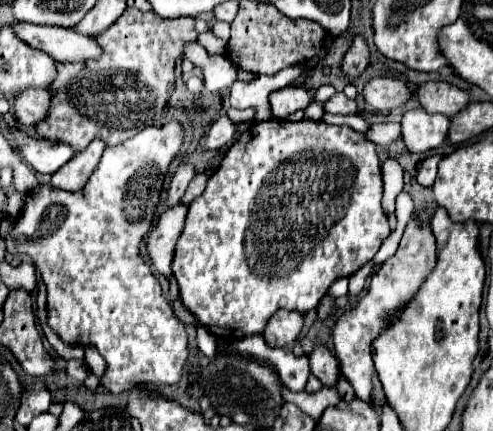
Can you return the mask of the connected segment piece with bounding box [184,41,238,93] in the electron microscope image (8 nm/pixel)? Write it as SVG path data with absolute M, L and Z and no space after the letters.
M190 41L184 45L184 57L194 63L204 75L204 86L210 93L218 93L236 81L236 67L224 55L210 55L202 45Z

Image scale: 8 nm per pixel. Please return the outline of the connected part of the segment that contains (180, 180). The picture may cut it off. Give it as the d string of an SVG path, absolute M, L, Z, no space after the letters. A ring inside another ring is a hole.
M180 165L180 167L178 167L178 171L174 173L172 183L170 183L166 207L172 207L172 205L176 205L176 203L182 199L182 195L186 193L190 181L194 179L194 175L196 175L196 169L194 169L192 165Z

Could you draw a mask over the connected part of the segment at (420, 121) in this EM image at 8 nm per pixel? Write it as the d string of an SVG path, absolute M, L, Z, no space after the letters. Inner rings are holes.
M410 109L402 117L402 137L412 153L424 153L440 147L448 139L448 129L448 117L432 115L424 109Z

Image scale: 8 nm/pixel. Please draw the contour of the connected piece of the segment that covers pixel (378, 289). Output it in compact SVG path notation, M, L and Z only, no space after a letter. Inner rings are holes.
M412 217L410 223L404 229L402 241L398 251L386 259L380 269L374 273L368 293L352 305L352 309L344 311L340 317L336 317L332 339L336 349L336 359L340 363L340 373L352 383L356 395L362 401L372 403L374 399L374 363L372 363L372 341L390 327L390 321L394 315L400 315L404 307L410 303L410 299L418 293L430 271L436 267L436 237L430 229L430 225L422 223L418 217Z

